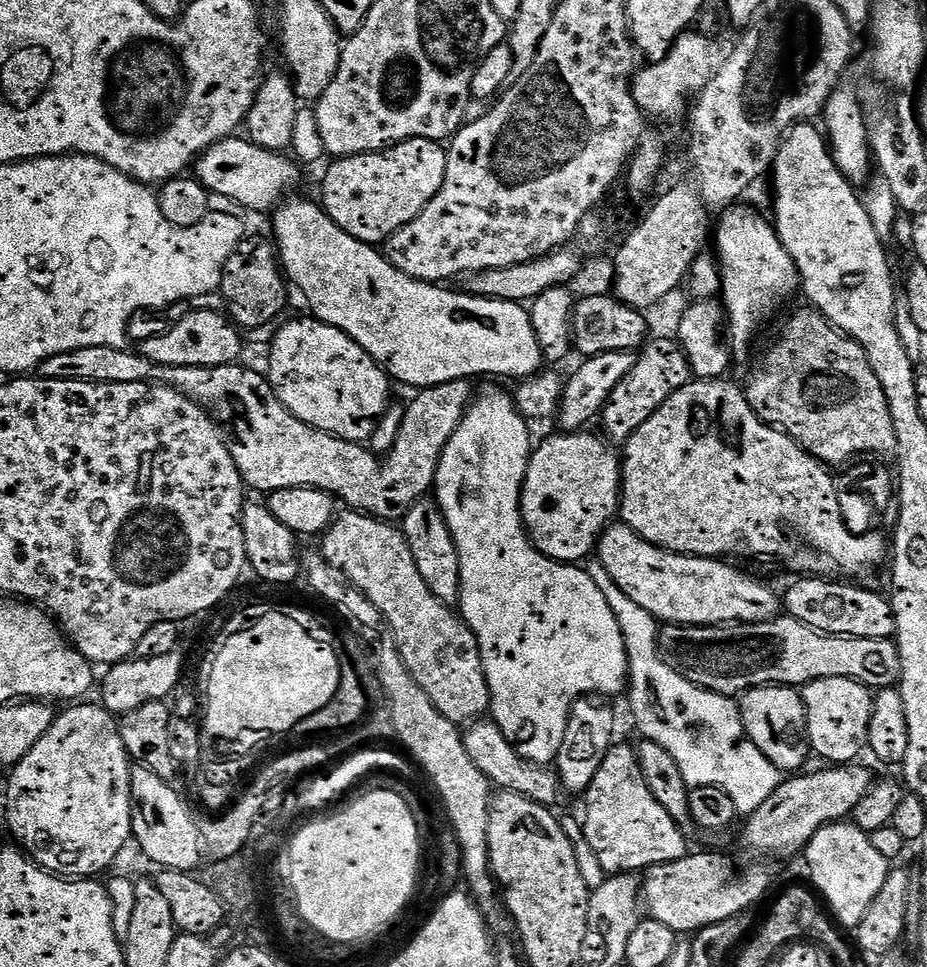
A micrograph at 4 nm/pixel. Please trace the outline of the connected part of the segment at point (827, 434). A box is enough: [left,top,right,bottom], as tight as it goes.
[746,310,896,466]

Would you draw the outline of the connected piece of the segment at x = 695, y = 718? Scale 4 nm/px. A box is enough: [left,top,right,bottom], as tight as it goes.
[583,558,782,814]

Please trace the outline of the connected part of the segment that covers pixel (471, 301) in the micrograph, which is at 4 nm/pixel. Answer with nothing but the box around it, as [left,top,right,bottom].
[271,198,545,390]

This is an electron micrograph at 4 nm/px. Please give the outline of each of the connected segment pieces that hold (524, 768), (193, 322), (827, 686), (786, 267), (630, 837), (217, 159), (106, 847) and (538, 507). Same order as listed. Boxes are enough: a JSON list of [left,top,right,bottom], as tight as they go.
[[462,718,562,806],[139,310,242,368],[803,678,873,766],[714,206,800,361],[582,743,689,874],[194,134,300,213],[8,702,133,878],[520,430,621,565]]

